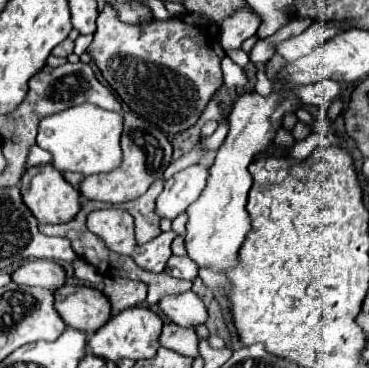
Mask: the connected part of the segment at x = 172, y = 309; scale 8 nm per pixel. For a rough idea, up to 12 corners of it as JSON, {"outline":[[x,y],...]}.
{"outline":[[192,292],[166,296],[158,308],[178,326],[206,322],[206,308]]}

